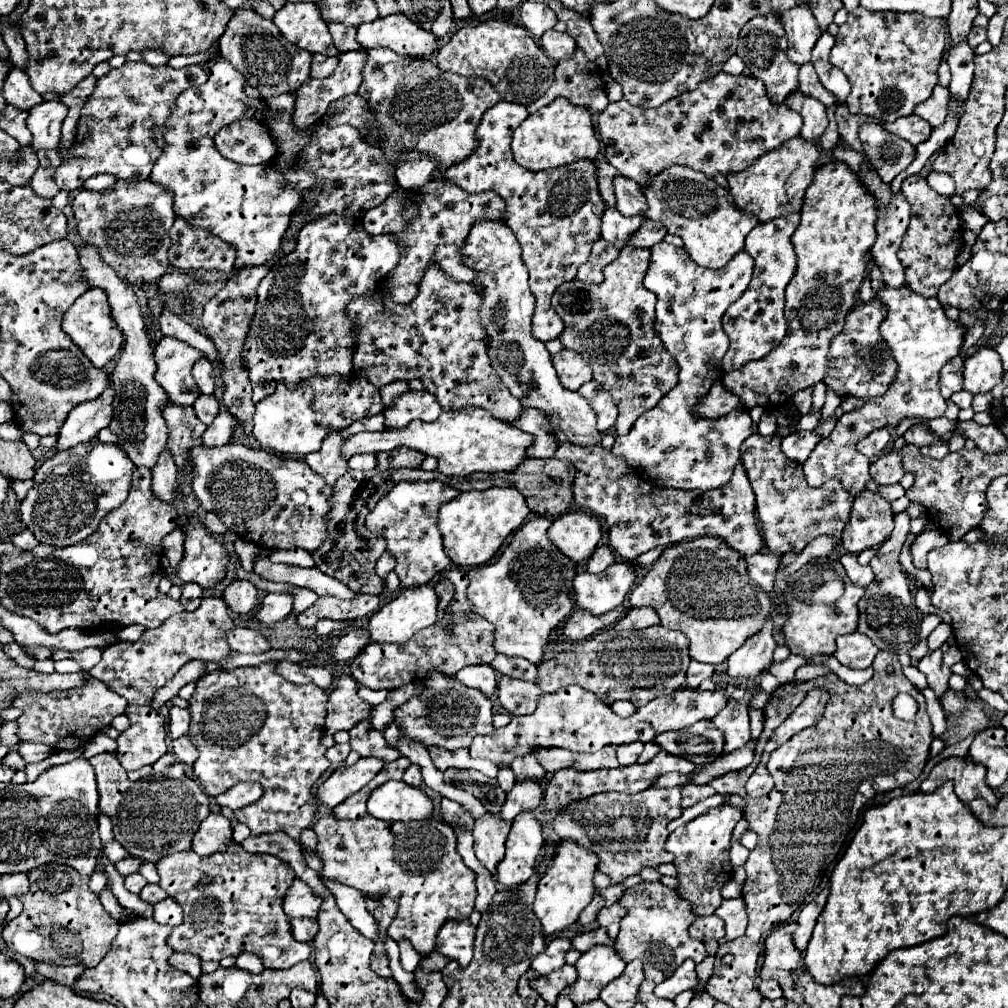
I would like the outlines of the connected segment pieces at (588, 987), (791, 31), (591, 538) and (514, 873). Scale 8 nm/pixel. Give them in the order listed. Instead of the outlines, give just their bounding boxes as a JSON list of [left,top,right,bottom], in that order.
[[562,946,626,1006],[782,6,822,66],[548,512,602,564],[496,812,542,886]]

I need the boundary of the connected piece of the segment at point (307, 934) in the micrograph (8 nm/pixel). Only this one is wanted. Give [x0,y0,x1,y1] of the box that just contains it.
[290,918,318,942]

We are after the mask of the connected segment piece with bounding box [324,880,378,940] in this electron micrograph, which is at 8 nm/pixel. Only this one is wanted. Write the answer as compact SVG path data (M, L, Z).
M324 880L324 884L336 898L340 912L350 920L350 924L366 938L370 938L370 940L376 938L378 926L376 926L376 920L372 918L372 914L366 910L366 896L350 886L334 884L332 880Z

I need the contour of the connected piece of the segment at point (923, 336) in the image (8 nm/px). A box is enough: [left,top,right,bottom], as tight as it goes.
[804,286,966,496]

